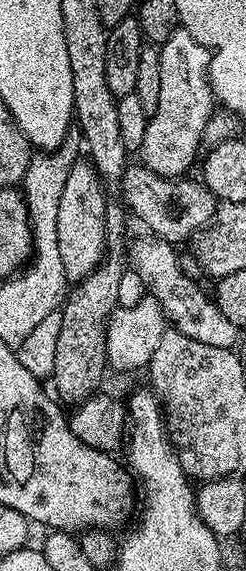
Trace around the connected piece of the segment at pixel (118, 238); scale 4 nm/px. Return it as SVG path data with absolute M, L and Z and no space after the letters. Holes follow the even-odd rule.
M110 198L105 205L105 253L97 268L80 280L66 294L60 308L63 326L55 348L55 369L51 376L52 390L62 404L78 405L102 390L101 382L107 372L107 337L105 325L117 305L119 281L127 270L127 239L125 243L127 208L120 198ZM77 287L77 288L75 288ZM57 390L57 391L56 391Z

